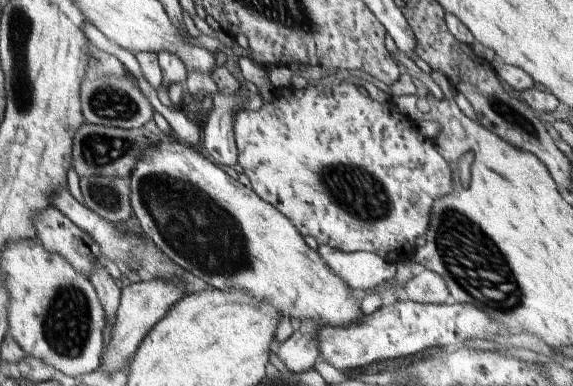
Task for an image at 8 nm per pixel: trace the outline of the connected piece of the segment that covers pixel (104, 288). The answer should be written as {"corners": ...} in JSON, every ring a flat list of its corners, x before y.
{"corners":[[103,263,101,266,96,267,88,279,96,290,98,299,106,315,106,320,111,322,111,326,113,327,120,303,120,288,117,287,115,280,109,275]]}

